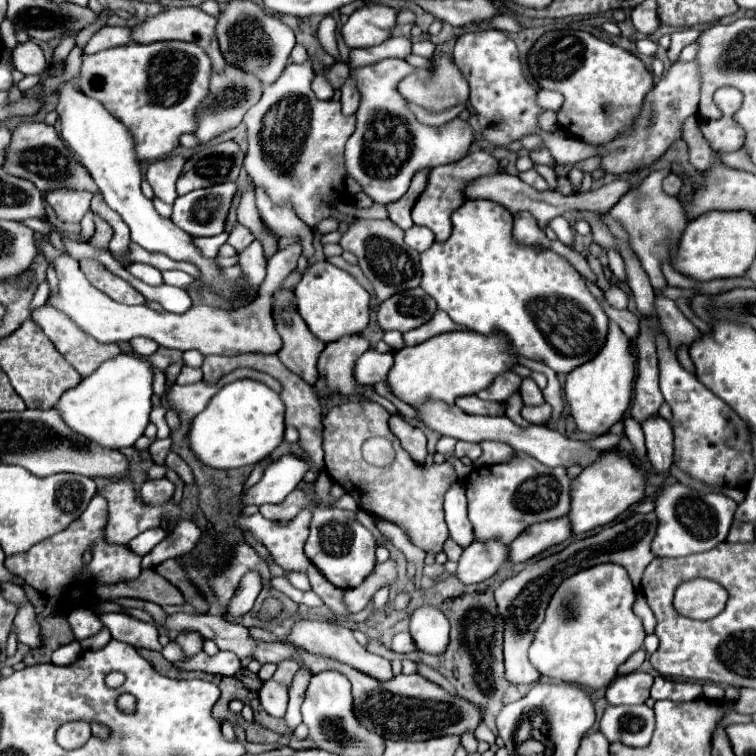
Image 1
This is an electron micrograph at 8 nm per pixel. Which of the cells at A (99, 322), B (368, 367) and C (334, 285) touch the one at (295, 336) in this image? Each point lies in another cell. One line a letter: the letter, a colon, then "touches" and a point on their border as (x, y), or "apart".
A: touches (279, 335)
B: apart
C: touches (308, 327)

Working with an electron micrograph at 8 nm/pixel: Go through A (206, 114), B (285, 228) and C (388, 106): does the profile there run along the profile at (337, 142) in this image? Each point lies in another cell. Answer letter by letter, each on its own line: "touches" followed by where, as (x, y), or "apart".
A: touches (253, 105)
B: touches (283, 206)
C: touches (346, 143)

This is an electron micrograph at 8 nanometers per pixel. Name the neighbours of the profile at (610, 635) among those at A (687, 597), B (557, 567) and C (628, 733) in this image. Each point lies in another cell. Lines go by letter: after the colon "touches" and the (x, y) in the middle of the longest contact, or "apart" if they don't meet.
A: apart
B: touches (555, 590)
C: apart

